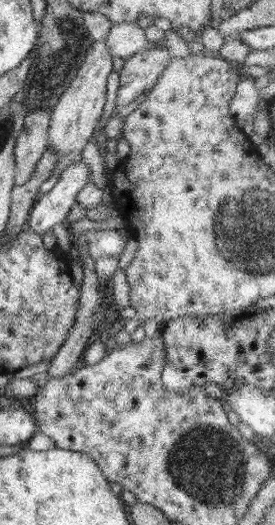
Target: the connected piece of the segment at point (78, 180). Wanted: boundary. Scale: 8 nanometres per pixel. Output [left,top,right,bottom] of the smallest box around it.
[28,161,90,236]

